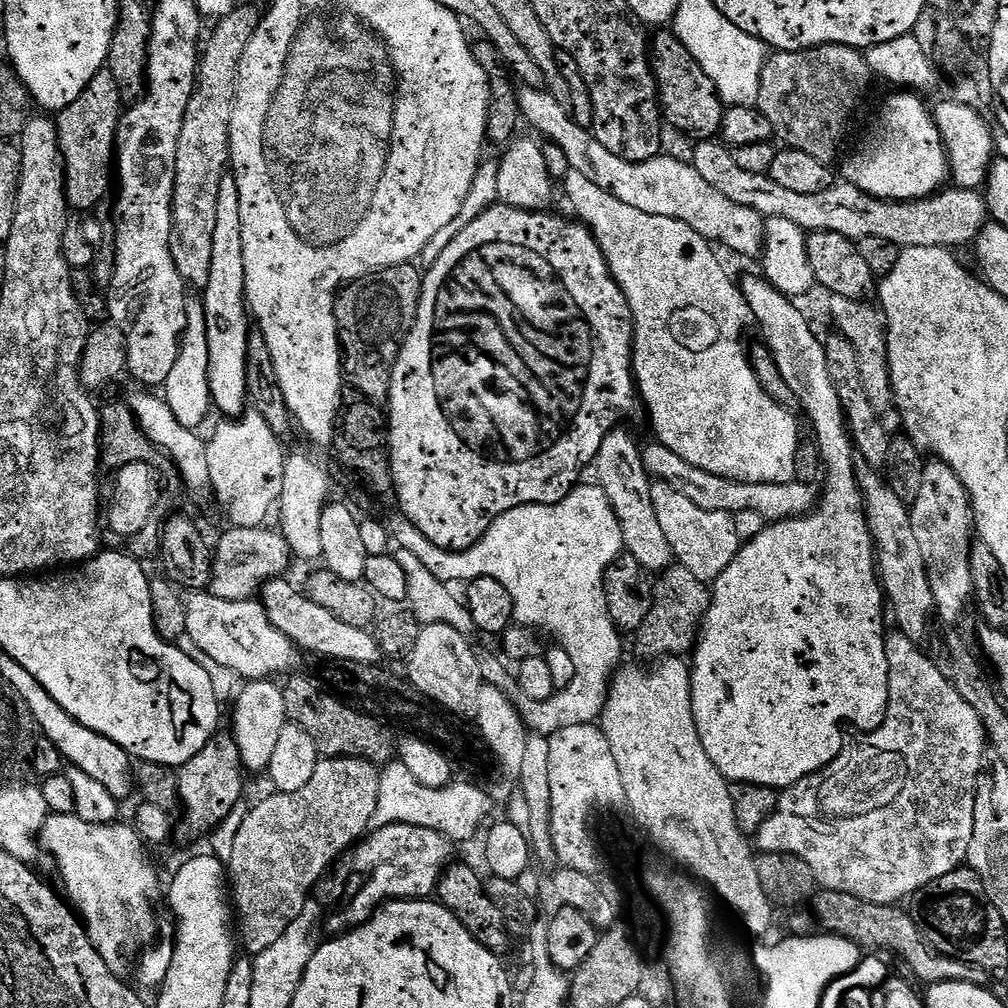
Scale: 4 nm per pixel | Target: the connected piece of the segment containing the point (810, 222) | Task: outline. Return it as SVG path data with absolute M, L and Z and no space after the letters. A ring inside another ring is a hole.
M700 142L695 147L690 163L698 170L698 174L702 174L702 178L706 178L710 186L714 186L714 190L718 190L718 194L724 194L726 198L730 198L730 202L738 202L738 206L750 206L750 210L762 217L786 218L786 222L794 222L794 226L804 229L805 233L833 232L857 242L862 238L882 238L886 242L894 242L894 246L902 250L918 246L960 250L963 244L971 245L977 240L981 230L990 220L988 201L974 188L952 186L937 192L935 196L926 197L925 200L879 200L858 190L853 184L833 182L829 188L822 190L822 194L797 194L778 186L778 182L774 182L770 175L750 174L740 169L734 162L731 151L723 143Z

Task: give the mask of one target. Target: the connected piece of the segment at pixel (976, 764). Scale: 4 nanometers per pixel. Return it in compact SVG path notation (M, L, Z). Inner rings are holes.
M898 630L889 631L885 635L884 645L888 663L888 709L882 726L878 726L873 732L861 735L857 744L849 743L845 746L838 754L838 758L834 758L834 762L830 762L821 772L810 774L805 780L799 780L797 784L793 784L791 788L783 789L779 793L780 801L774 814L770 814L770 818L758 834L758 841L760 840L758 848L761 853L788 852L797 855L810 866L816 876L817 885L846 894L854 894L863 900L875 901L888 896L906 895L907 897L915 893L916 889L921 888L922 885L950 874L967 861L970 838L974 834L976 787L980 781L980 774L986 767L986 759L984 760L986 737L982 722L978 714L974 714L974 709L962 699L962 694L958 694L958 690L954 690L954 686L950 686L950 682L942 678L942 670L938 670L931 655L927 651L920 652L921 647L917 641L906 638L906 634Z

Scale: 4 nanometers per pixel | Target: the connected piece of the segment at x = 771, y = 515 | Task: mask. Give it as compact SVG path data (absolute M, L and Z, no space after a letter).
M652 442L649 448L643 449L645 470L656 480L666 482L678 490L678 494L690 498L694 506L702 506L702 510L718 510L719 512L738 513L754 511L768 522L792 520L795 516L806 516L818 503L817 489L808 484L793 482L790 484L775 484L774 482L738 482L730 478L722 478L718 474L710 474L710 470L698 470L698 466L690 466L686 458L678 458L674 450L664 444Z

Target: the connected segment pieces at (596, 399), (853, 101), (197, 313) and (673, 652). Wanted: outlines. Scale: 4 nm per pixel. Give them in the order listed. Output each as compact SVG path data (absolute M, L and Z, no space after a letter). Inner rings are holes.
M496 202L492 207L487 208L484 213L470 222L470 226L468 226L466 230L462 230L462 232L446 246L446 250L443 250L441 257L434 262L432 268L427 269L427 271L423 273L422 279L424 285L422 286L422 294L420 295L418 314L416 315L416 320L412 323L412 329L408 332L408 337L404 339L404 344L400 347L396 364L392 367L392 381L390 382L390 390L388 391L388 399L386 401L386 415L388 417L388 457L392 460L392 486L394 496L400 499L399 511L404 517L406 517L422 535L426 538L430 538L430 542L434 542L434 546L438 546L447 552L464 552L468 548L473 548L474 545L484 537L486 530L499 516L506 514L510 510L514 510L518 506L526 506L527 504L557 504L558 502L562 502L562 498L566 498L572 493L572 489L581 483L580 468L586 466L588 468L589 465L593 463L598 454L598 450L602 446L602 438L606 438L606 434L610 434L614 426L623 425L625 423L624 419L635 410L636 404L638 408L638 385L634 379L634 369L632 367L634 329L632 326L632 311L628 305L628 299L622 294L620 287L616 285L616 279L612 276L612 273L608 271L608 264L605 262L604 256L597 249L596 240L592 237L592 233L579 222L567 224L560 216L548 215L552 214L549 214L547 211L527 212L526 210L518 210L517 208L511 208L505 204ZM496 240L498 240L498 244L518 246L518 248L526 250L528 254L540 252L542 258L548 260L546 266L554 266L553 262L558 262L558 260L588 260L588 304L583 298L577 298L573 304L570 304L570 298L574 294L566 294L566 290L562 290L562 286L558 286L558 281L561 279L559 275L556 275L555 278L550 278L549 275L538 288L512 288L512 290L506 290L506 282L502 282L502 280L498 278L498 268L494 268L494 264L490 264L488 260L486 260L486 262L476 262L476 260L472 260L472 258L466 256L466 252L470 252L472 248L476 248L476 246L480 246L480 244L486 244L486 242L496 242Z
M823 44L801 52L776 52L764 61L756 107L766 114L775 139L784 148L802 150L802 154L810 154L810 158L818 158L818 162L831 165L832 159L840 152L840 143L848 132L848 123L872 82L874 75L865 53L859 48L848 48L845 44Z
M200 298L189 299L186 306L188 321L184 331L184 339L180 341L180 353L178 362L174 362L174 370L170 370L170 378L162 386L162 396L168 401L175 418L186 428L200 430L208 411L213 411L212 391L208 381L208 331L206 330L206 318L204 317L204 301Z
M669 566L659 573L652 589L652 605L650 614L642 622L642 626L636 629L636 652L641 661L659 662L665 658L684 658L695 649L696 641L700 635L700 625L704 622L704 616L708 613L708 607L712 604L712 594L709 585L704 584L690 570L679 566Z

